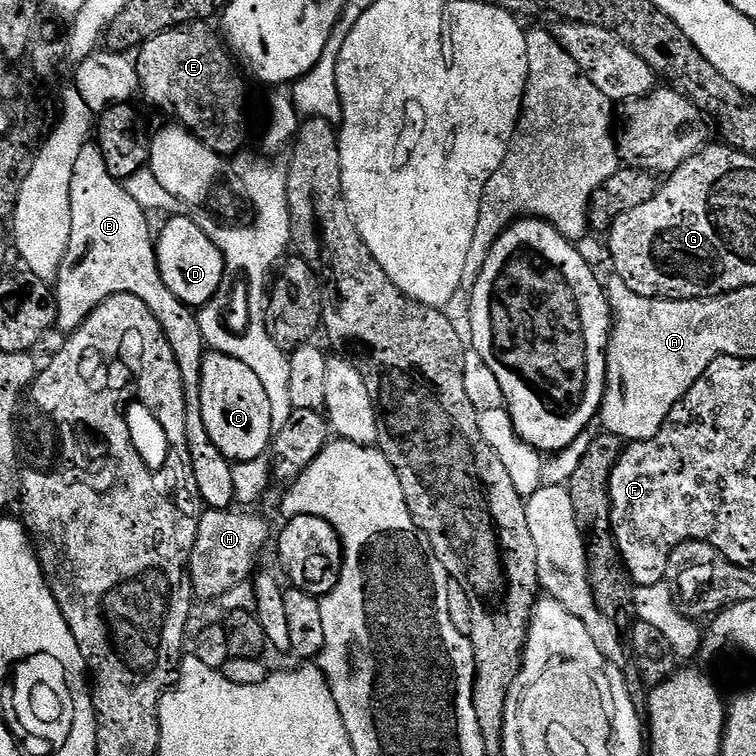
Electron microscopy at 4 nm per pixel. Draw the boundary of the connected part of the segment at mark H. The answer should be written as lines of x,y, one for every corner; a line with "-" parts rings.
208,508
204,513
199,513
198,534
188,563
192,595
197,601
218,602
222,594
245,583
257,571
256,559
268,544
268,524
262,517
251,516
248,512
251,511

